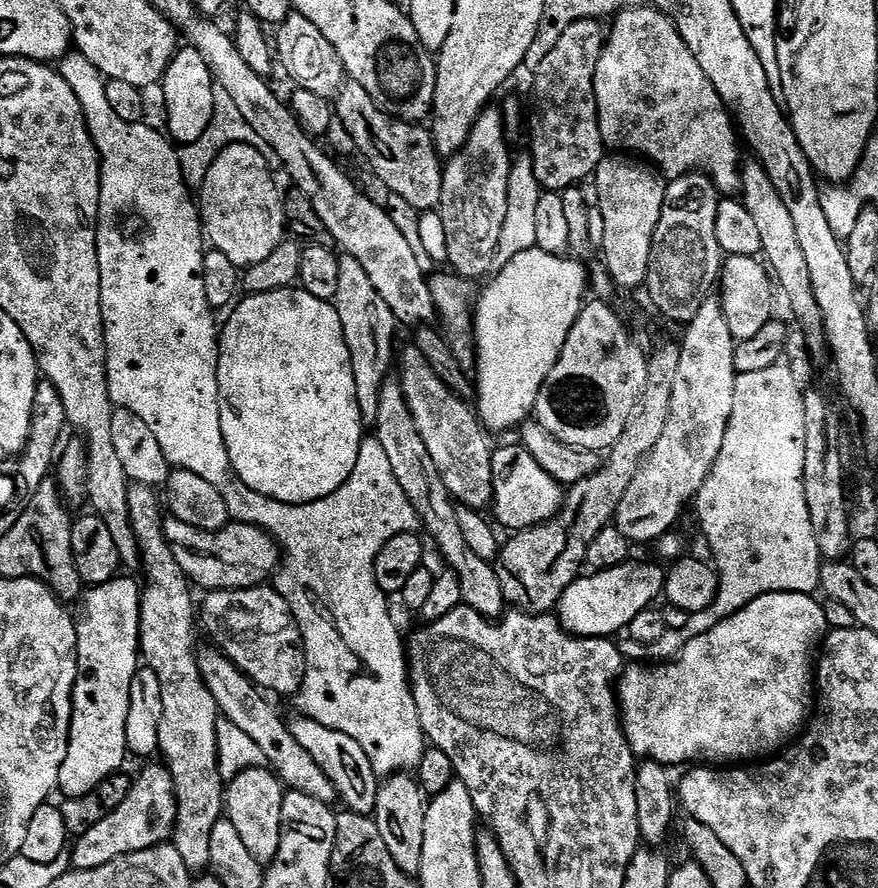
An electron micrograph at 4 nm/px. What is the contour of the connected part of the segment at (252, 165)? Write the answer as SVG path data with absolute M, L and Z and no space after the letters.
M249 144L226 146L214 158L206 182L198 189L198 207L207 243L215 251L226 254L241 270L270 258L286 239L284 196L272 177L267 159L261 149Z

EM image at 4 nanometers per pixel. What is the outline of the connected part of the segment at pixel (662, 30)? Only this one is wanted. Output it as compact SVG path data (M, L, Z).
M649 6L617 12L611 24L606 32L604 53L598 58L594 74L598 122L605 145L617 153L635 154L651 162L669 181L701 168L716 183L713 184L715 191L735 193L740 186L742 167L738 129L718 90L714 90L710 78L702 74L698 58L694 58L682 34L678 34L676 23L659 8Z

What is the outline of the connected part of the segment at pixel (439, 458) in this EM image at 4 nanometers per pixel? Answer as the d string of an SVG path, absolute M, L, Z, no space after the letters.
M408 346L401 356L399 353L398 379L418 432L426 442L426 449L429 450L453 501L466 508L487 509L494 494L494 444L488 441L489 433L480 423L479 415L473 409L472 412L468 409L471 407L448 387L445 377L438 375L430 362L426 362L422 350L414 346Z

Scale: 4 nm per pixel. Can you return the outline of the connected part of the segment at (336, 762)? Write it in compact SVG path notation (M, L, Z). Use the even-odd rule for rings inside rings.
M303 714L287 721L290 734L298 741L303 750L310 754L318 764L319 769L325 772L326 778L334 782L336 795L345 800L347 811L357 812L363 816L372 816L378 802L378 790L381 781L376 775L374 766L370 766L370 758L366 758L366 750L350 738L350 734L342 734L342 730L330 730L330 726L322 726L322 722L314 722L314 718Z

